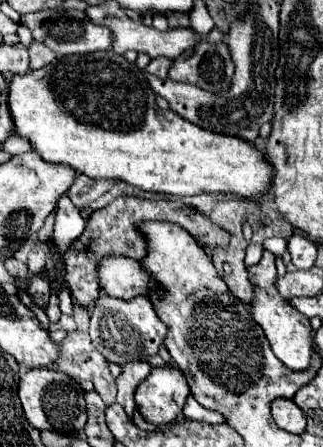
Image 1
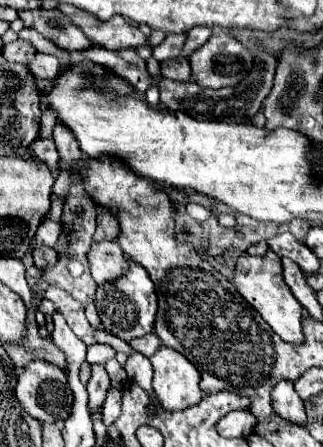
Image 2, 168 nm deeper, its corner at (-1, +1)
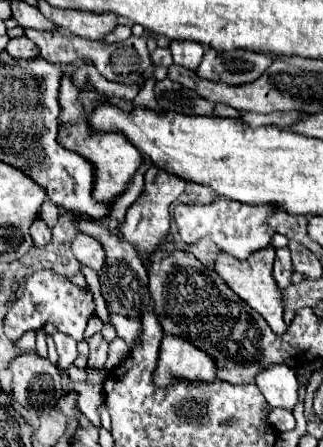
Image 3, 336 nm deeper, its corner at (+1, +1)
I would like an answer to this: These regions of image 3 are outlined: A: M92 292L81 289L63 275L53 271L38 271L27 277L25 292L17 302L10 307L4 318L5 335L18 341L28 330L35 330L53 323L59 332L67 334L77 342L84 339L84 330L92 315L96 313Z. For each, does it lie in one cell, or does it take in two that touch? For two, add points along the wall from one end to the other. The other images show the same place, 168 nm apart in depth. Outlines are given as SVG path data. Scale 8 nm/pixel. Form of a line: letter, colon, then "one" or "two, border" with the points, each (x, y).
A: one

